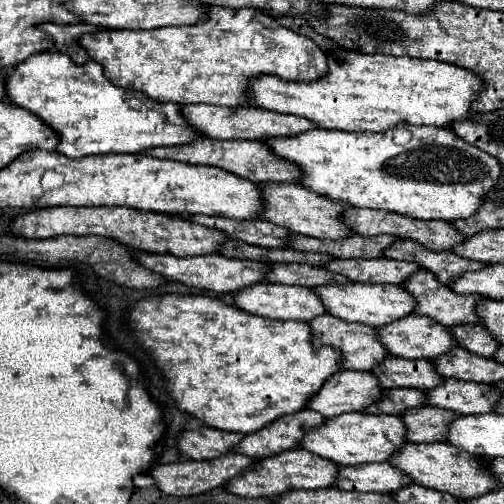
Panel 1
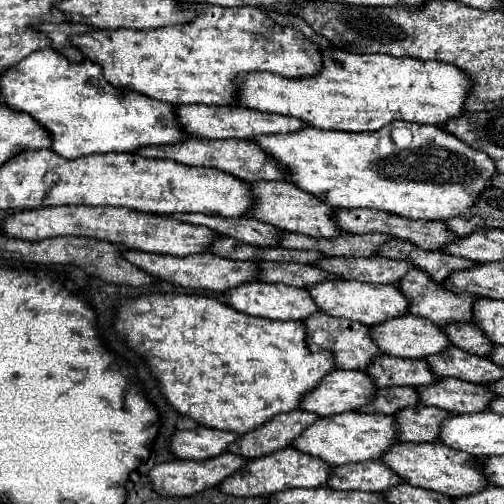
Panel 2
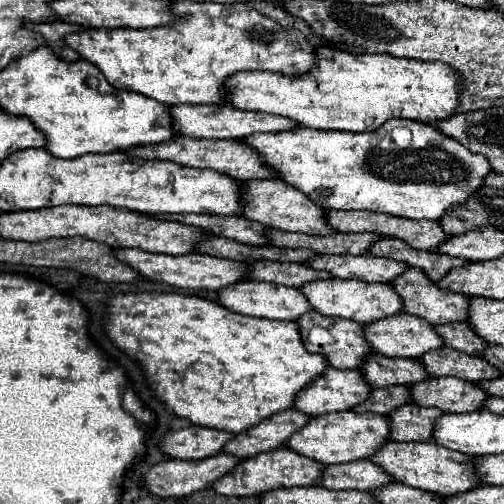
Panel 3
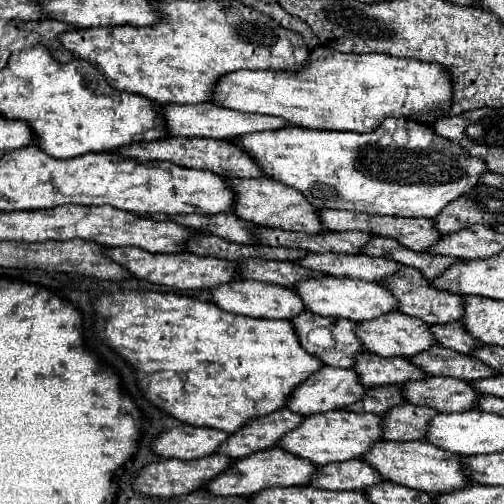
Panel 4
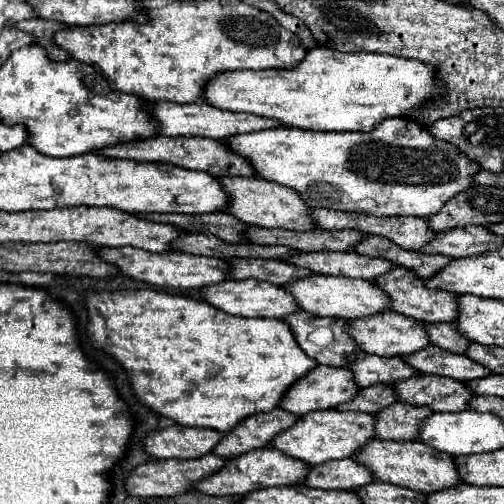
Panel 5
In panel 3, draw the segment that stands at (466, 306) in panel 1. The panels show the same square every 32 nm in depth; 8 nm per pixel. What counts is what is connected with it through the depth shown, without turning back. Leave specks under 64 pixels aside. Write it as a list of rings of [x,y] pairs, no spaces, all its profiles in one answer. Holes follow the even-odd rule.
[[[406,268],[404,274],[396,276],[396,280],[390,282],[390,286],[402,298],[402,304],[404,304],[404,312],[406,314],[424,318],[426,322],[430,322],[434,326],[448,324],[448,322],[462,322],[462,320],[468,318],[468,296],[440,290],[434,282],[430,282],[424,276],[424,272],[420,272],[420,268]]]

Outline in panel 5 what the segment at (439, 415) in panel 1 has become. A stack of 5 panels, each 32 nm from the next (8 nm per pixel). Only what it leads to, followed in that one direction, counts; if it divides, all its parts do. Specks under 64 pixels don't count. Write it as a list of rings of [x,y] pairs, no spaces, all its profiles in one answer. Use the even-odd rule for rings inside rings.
[[[406,402],[390,404],[384,412],[376,416],[376,438],[380,440],[414,440],[418,426],[428,418],[432,410],[422,406],[412,406]]]

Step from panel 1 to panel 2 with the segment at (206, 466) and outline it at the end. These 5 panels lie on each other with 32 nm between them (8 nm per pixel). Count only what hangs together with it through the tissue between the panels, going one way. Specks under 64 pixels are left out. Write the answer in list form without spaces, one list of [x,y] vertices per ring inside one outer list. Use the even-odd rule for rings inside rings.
[[[224,452],[212,460],[200,460],[200,462],[192,462],[192,460],[170,460],[170,462],[162,462],[156,464],[150,472],[148,472],[148,480],[152,484],[152,490],[158,492],[160,496],[192,496],[196,492],[202,492],[206,488],[218,486],[224,478],[232,476],[238,468],[242,468],[248,460],[230,452]]]

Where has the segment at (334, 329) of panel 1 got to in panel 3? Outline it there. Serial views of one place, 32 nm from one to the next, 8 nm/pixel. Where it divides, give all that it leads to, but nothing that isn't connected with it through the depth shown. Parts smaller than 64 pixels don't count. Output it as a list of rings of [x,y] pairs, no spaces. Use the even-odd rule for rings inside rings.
[[[308,312],[300,316],[296,324],[300,326],[300,336],[302,336],[306,350],[322,354],[328,360],[328,364],[334,368],[342,368],[342,370],[358,368],[364,356],[372,352],[372,348],[366,344],[362,336],[362,324],[354,320],[328,318],[328,316],[320,316],[318,312]],[[316,326],[324,326],[334,338],[334,344],[330,344],[328,348],[314,348],[308,342],[308,332]]]

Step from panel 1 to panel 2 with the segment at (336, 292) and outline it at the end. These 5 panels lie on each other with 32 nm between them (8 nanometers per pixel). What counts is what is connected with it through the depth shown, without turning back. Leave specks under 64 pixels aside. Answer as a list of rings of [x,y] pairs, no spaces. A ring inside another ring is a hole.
[[[326,280],[320,284],[312,284],[306,288],[312,300],[316,300],[316,306],[320,312],[328,316],[348,318],[354,322],[360,322],[364,326],[380,324],[388,318],[402,316],[408,312],[408,300],[406,296],[392,284],[366,284],[366,282],[348,282],[348,280]]]

